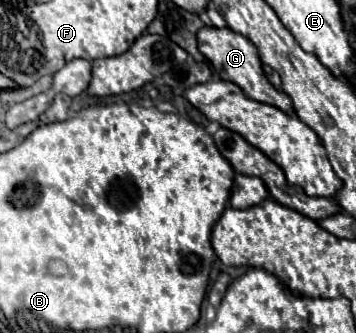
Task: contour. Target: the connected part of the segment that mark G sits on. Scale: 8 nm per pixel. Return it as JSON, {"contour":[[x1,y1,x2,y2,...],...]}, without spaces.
{"contour":[[204,27,200,29,198,33,198,49,208,57,208,61,214,65,214,69,218,71,218,75,224,79,224,81,232,81,236,83,246,97,254,99,254,101,260,101,260,103,266,103,266,105,274,105,278,109,282,109,284,113,288,115,296,115,294,113,294,107,292,107,292,101,290,97,276,89,268,77,264,75,262,71,262,65,260,65,260,57,258,57,258,51,254,47,254,43,246,37,242,37,240,33,234,33,232,29,216,29,216,27]]}

